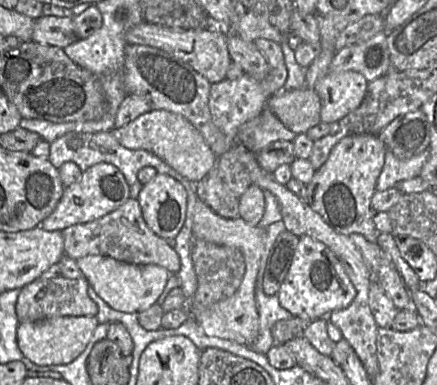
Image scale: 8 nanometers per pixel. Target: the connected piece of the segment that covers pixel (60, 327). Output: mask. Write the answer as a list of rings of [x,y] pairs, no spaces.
[[[95,316],[52,317],[34,322],[20,322],[17,344],[22,354],[37,365],[64,365],[78,358],[86,349],[99,321]]]

